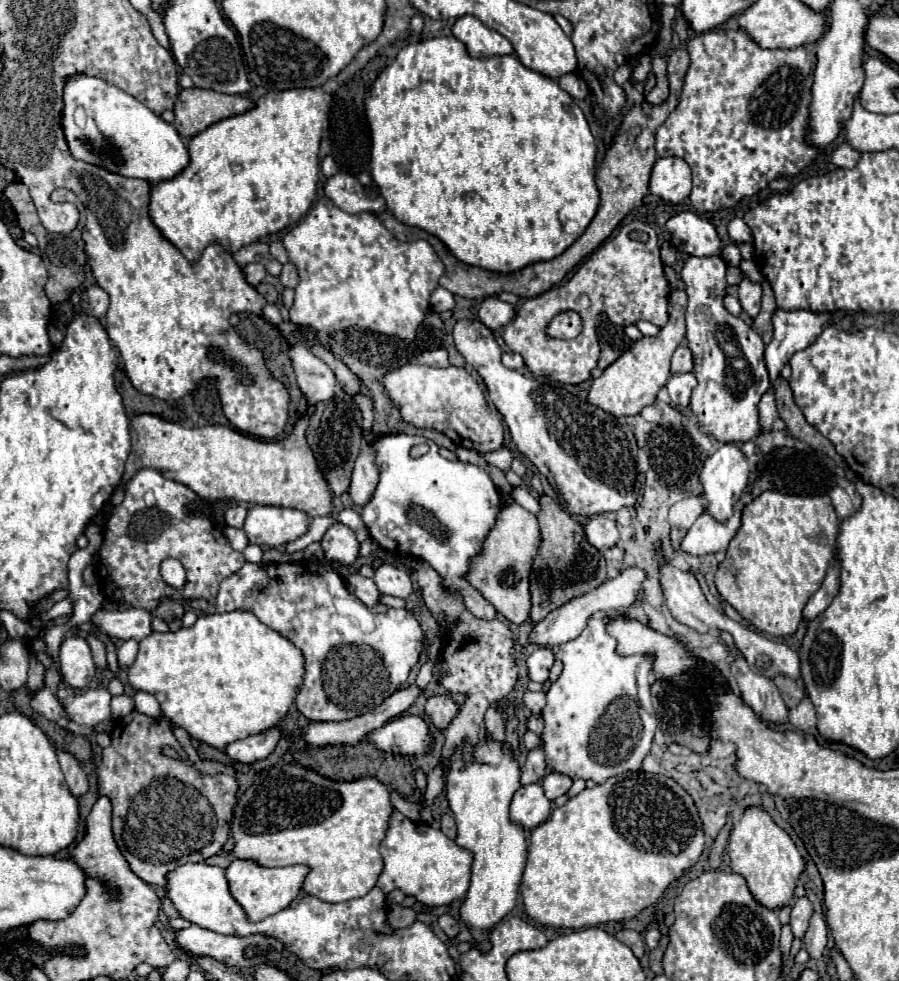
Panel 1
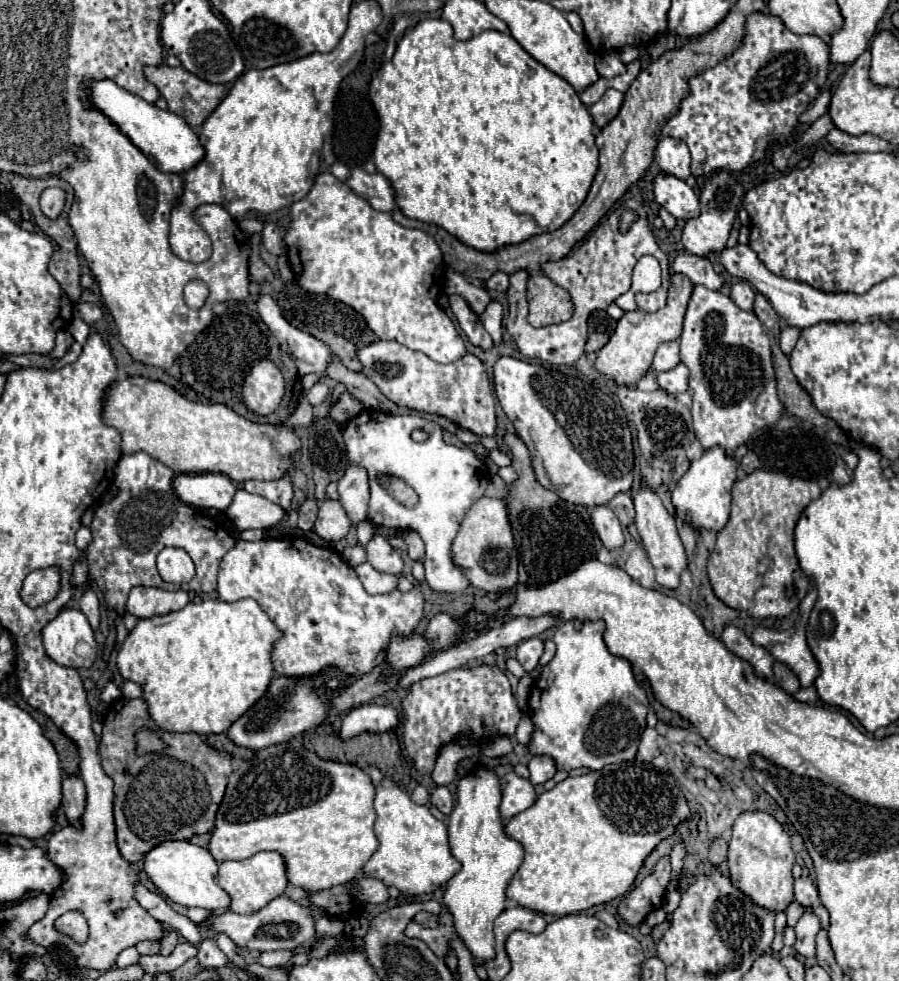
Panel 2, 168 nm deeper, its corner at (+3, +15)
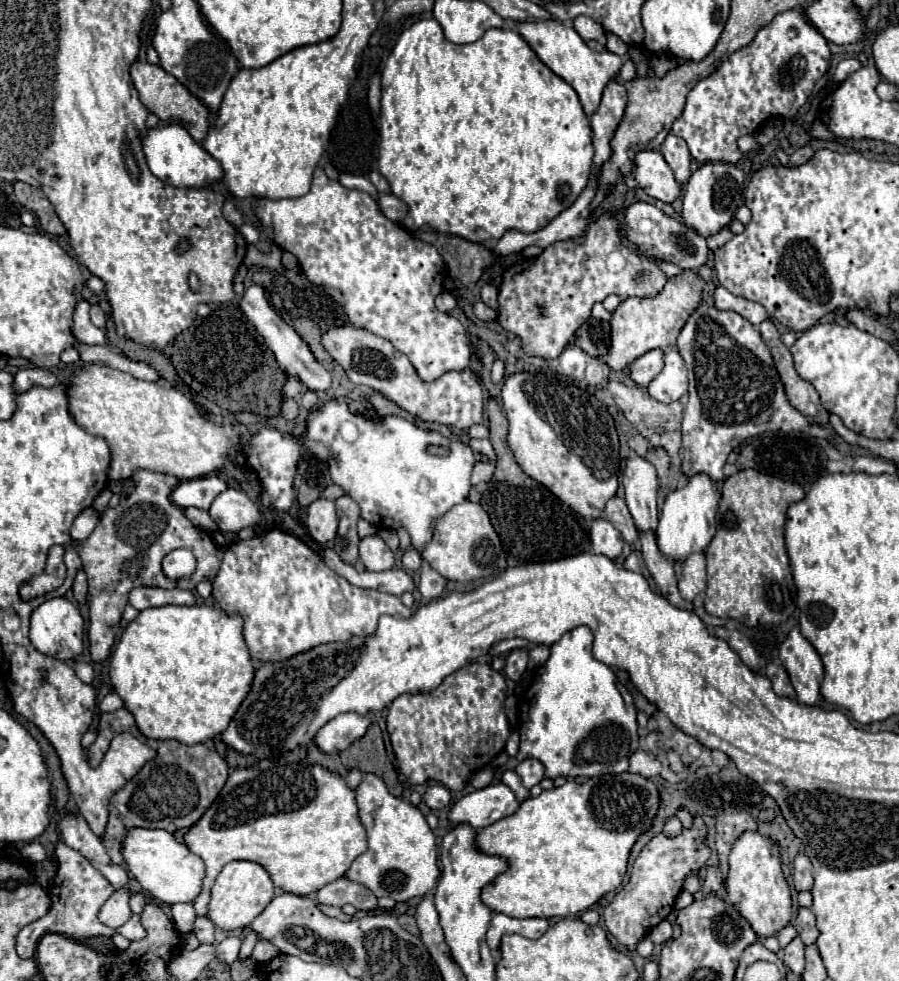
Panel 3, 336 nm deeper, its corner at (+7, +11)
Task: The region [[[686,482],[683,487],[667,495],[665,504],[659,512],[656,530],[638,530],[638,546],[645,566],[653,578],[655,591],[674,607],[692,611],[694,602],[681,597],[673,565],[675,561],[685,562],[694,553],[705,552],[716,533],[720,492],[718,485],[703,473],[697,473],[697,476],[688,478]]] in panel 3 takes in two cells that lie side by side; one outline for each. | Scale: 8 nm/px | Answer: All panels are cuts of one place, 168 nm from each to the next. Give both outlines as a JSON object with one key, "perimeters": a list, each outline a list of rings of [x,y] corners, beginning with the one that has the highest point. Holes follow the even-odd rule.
{"perimeters":[[[[697,473],[687,479],[685,485],[669,493],[659,512],[656,527],[656,542],[659,551],[672,562],[685,562],[694,553],[705,552],[716,533],[716,514],[720,492],[710,477]]],[[[638,530],[639,548],[651,578],[653,578],[655,591],[665,597],[674,607],[694,610],[694,602],[683,599],[678,589],[678,577],[675,574],[674,562],[667,559],[659,551],[656,542],[656,530]]]]}

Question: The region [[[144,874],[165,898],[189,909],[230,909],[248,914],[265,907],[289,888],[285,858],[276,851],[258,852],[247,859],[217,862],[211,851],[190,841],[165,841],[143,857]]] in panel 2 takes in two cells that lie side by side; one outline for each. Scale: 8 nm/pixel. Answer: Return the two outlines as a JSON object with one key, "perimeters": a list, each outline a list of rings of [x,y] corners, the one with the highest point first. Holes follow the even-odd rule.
{"perimeters":[[[[165,841],[165,844],[157,845],[143,857],[144,874],[165,898],[174,903],[179,903],[189,909],[200,908],[214,910],[228,909],[231,904],[230,895],[219,886],[217,875],[220,862],[217,862],[211,851],[205,847],[199,847],[190,841]]],[[[276,851],[258,852],[252,857],[239,861],[220,861],[217,882],[231,897],[228,909],[240,914],[258,911],[280,895],[287,895],[285,889],[290,889],[285,858]]]]}

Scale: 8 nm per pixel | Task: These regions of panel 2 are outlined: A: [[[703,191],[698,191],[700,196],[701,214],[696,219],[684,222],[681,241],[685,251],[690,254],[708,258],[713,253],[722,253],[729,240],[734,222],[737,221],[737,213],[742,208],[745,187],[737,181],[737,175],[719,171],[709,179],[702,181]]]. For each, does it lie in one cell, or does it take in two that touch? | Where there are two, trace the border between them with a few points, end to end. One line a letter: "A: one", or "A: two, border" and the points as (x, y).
A: one

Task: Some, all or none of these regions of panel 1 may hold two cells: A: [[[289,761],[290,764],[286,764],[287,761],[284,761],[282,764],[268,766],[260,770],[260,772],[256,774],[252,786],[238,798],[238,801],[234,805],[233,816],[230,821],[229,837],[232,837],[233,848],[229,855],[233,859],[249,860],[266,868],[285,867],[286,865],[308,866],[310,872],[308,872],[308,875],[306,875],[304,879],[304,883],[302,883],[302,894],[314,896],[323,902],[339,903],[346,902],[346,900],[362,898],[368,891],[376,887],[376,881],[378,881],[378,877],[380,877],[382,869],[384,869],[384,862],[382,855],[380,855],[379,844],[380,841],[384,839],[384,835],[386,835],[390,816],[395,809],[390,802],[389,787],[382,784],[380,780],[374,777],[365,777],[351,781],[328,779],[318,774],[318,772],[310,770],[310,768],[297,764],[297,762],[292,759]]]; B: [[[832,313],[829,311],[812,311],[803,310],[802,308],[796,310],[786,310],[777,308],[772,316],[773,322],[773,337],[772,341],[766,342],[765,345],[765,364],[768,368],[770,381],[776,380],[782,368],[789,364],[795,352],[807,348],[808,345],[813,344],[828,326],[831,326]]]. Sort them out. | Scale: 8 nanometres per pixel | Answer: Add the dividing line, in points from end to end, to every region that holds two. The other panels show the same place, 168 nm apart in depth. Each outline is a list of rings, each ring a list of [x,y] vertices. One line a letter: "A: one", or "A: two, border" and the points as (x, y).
A: one
B: one

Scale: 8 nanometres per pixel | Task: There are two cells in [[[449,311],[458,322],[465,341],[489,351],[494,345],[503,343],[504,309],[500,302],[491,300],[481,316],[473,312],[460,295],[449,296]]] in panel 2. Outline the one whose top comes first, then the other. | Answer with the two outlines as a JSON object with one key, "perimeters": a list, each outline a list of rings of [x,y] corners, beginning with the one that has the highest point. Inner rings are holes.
{"perimeters":[[[[460,295],[449,296],[449,305],[449,311],[455,315],[454,319],[458,322],[460,333],[465,337],[465,341],[472,343],[474,347],[484,349],[484,351],[489,351],[494,347],[491,335],[483,327],[480,316],[472,311],[463,297]]],[[[491,300],[487,309],[480,316],[483,327],[491,335],[494,345],[503,343],[503,322],[505,318],[503,311],[504,309],[500,302]]]]}

